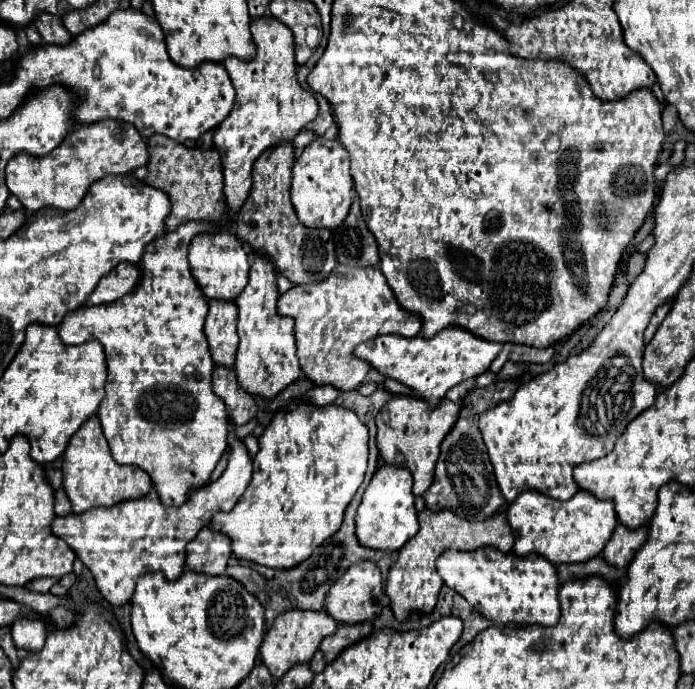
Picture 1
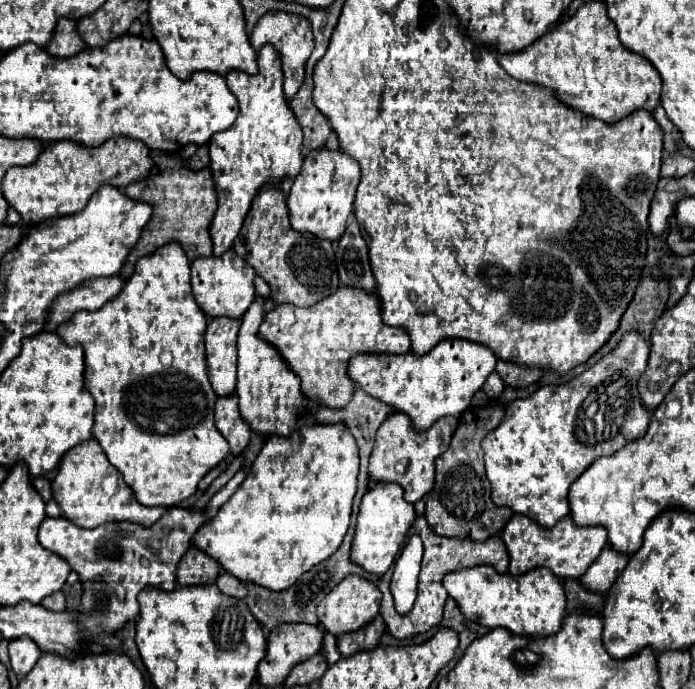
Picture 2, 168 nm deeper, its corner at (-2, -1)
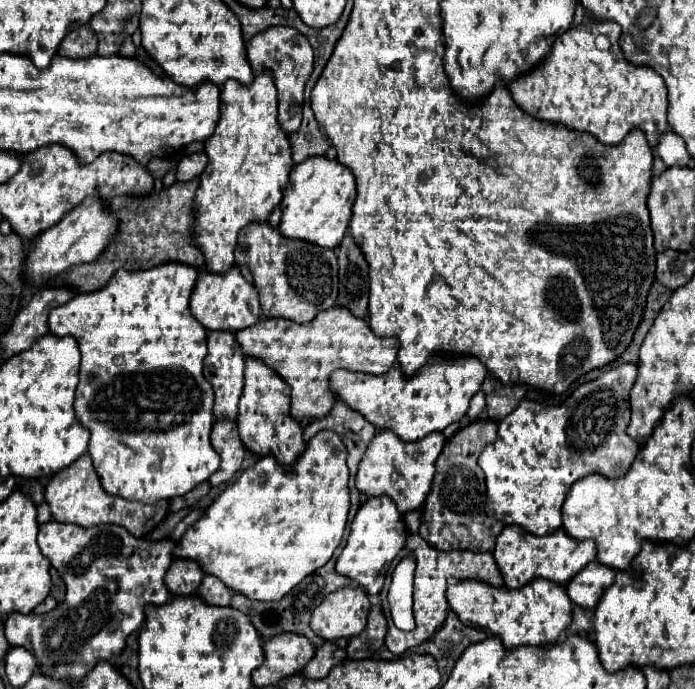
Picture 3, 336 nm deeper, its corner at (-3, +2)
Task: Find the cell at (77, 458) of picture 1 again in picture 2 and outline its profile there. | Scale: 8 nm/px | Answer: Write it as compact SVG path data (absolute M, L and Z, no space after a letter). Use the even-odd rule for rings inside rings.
M92 438L88 442L82 442L80 446L74 446L74 450L64 454L58 474L52 480L52 498L60 506L62 516L66 516L80 528L96 528L106 522L122 522L122 520L142 526L152 526L154 522L158 522L158 518L164 514L164 508L146 508L138 504L138 500L134 500L132 490L124 482L118 484L118 479L117 472L110 474L110 462L106 454L98 448L98 442Z

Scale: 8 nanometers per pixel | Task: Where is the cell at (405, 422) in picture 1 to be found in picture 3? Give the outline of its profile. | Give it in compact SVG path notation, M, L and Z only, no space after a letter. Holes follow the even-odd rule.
M379 431L377 437L369 443L359 463L357 489L371 497L379 497L379 495L391 497L401 513L419 509L423 505L423 499L427 499L429 495L431 479L435 471L435 459L439 457L443 443L445 443L445 435L441 431L435 431L417 443L403 443L403 439L399 439L393 431Z

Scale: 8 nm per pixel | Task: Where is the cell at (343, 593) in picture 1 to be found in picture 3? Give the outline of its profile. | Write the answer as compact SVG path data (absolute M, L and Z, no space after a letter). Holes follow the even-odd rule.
M341 587L315 607L311 629L327 641L355 637L365 629L369 609L371 601L363 587Z

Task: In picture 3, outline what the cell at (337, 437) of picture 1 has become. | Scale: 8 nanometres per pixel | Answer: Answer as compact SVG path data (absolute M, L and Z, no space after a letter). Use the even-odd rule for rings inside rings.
M333 431L317 433L293 465L281 465L273 455L261 457L231 483L175 545L175 557L199 561L205 573L217 575L235 593L257 601L279 601L311 571L323 567L339 547L349 515L347 447Z

